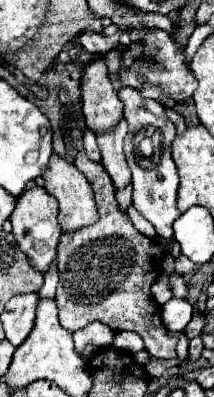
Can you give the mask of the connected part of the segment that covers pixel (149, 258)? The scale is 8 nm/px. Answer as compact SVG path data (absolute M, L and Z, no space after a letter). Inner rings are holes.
M75 115L67 121L67 129L71 133L71 141L79 145L79 157L75 157L77 169L85 175L85 179L93 187L95 205L99 211L99 219L95 225L85 229L77 229L73 233L63 233L59 241L59 285L55 303L59 307L61 325L75 333L87 327L93 321L101 321L109 325L115 333L133 331L145 341L145 349L157 359L175 359L175 337L167 337L167 329L161 321L161 307L157 307L151 285L163 273L161 261L165 249L159 241L149 239L139 233L135 225L129 221L127 213L119 209L115 199L115 187L101 163L93 163L85 151L79 123Z

